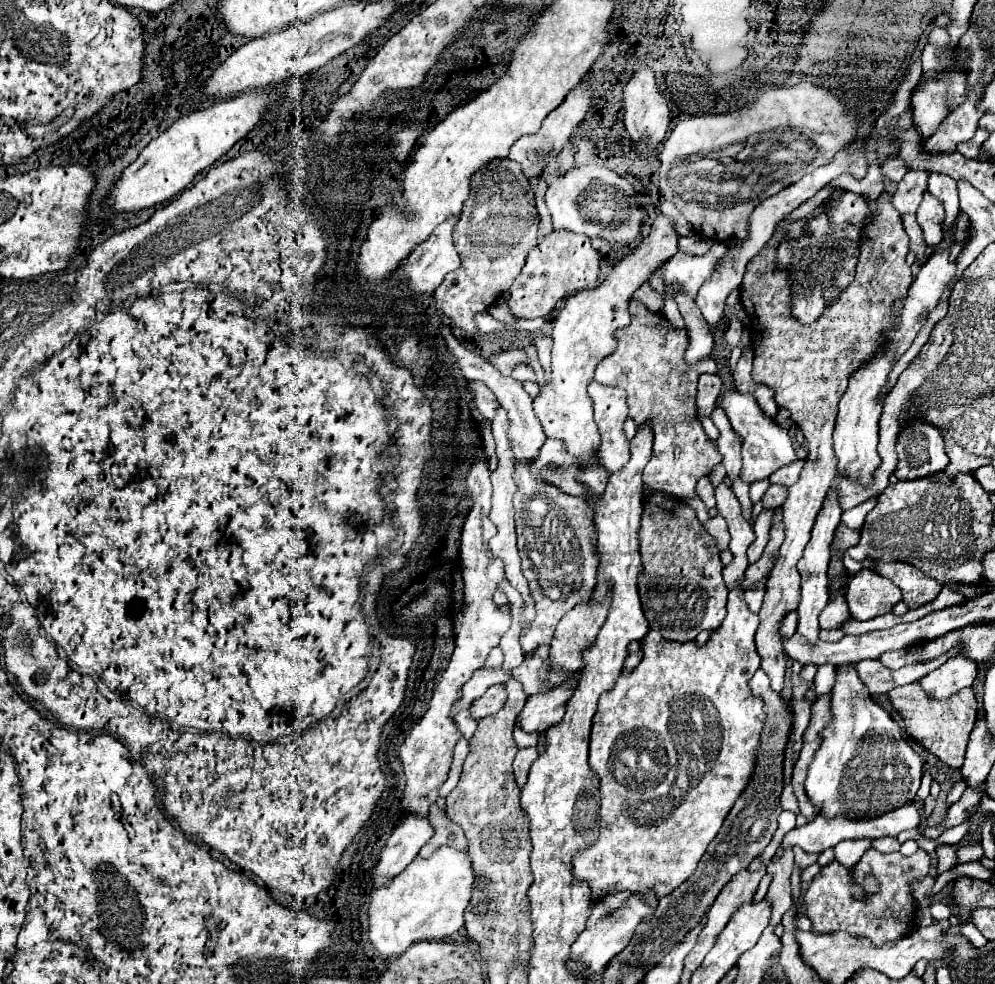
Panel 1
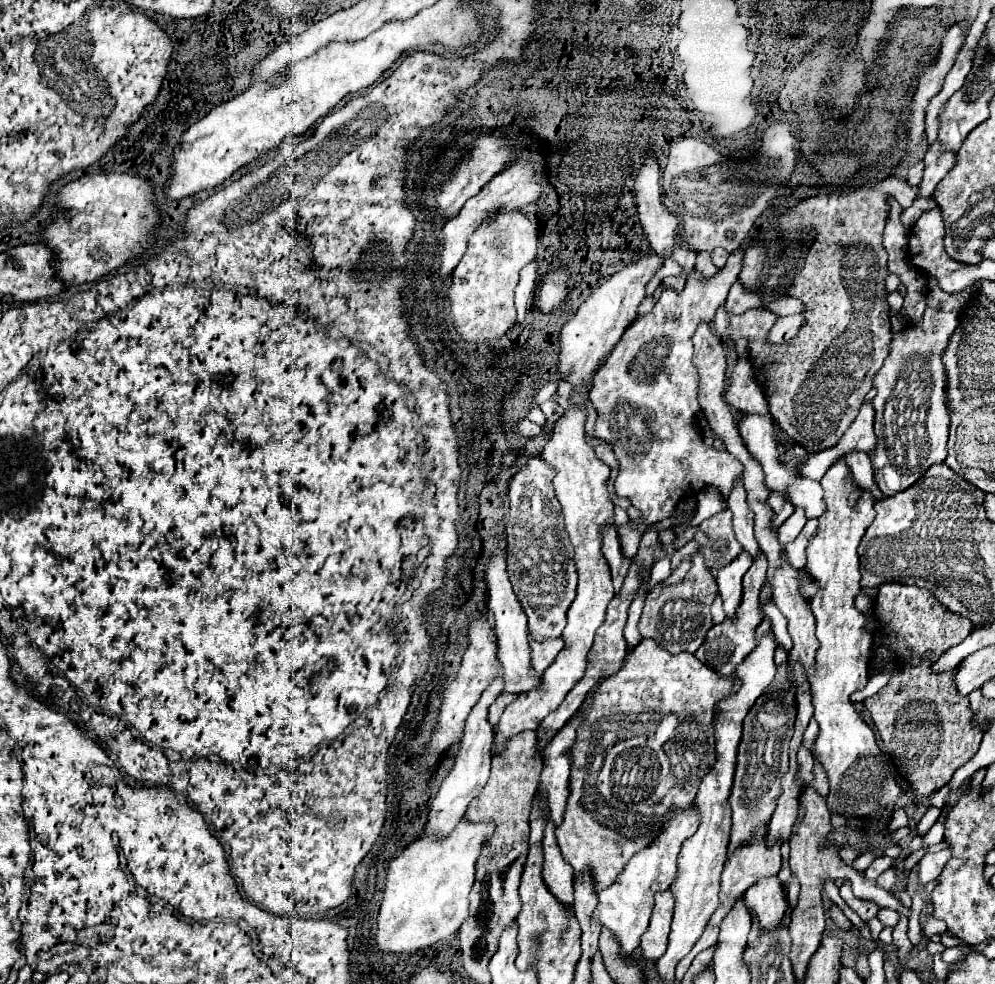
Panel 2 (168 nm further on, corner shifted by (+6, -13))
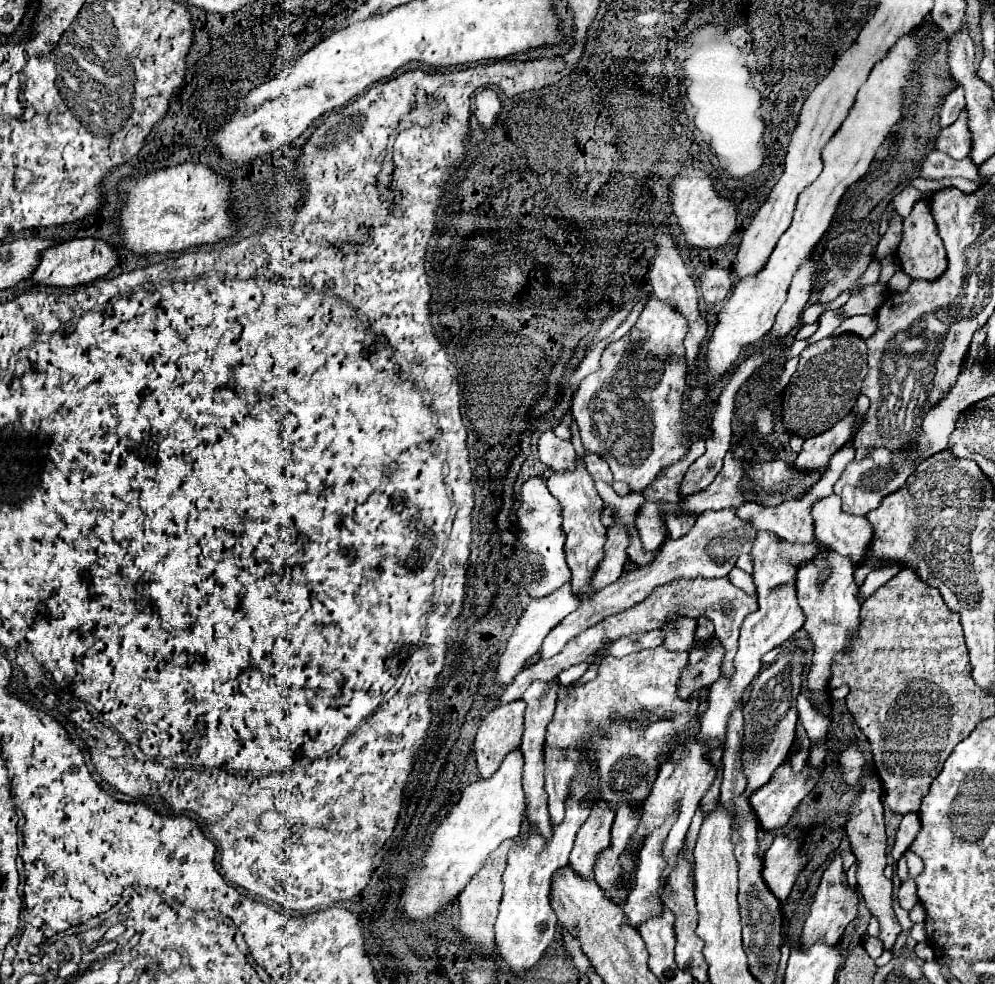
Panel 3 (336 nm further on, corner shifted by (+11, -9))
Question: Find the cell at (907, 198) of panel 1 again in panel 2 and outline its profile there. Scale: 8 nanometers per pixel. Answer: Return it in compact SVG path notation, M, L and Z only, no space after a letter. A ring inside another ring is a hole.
M934 142L926 156L924 156L924 172L922 172L922 182L918 184L918 194L916 198L922 196L932 196L936 184L948 174L948 170L954 166L954 152L942 150L938 142Z

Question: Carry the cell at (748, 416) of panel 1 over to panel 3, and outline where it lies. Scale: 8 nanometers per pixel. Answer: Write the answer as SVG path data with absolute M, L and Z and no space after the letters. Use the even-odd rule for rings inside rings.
M831 494L829 498L817 502L811 510L811 516L813 516L813 522L815 522L815 538L833 548L835 552L839 552L841 556L847 556L851 562L853 562L853 568L857 570L865 558L867 558L867 550L869 550L869 544L873 542L873 526L869 524L867 518L861 518L861 516L851 516L851 514L843 514L841 510L841 500Z

